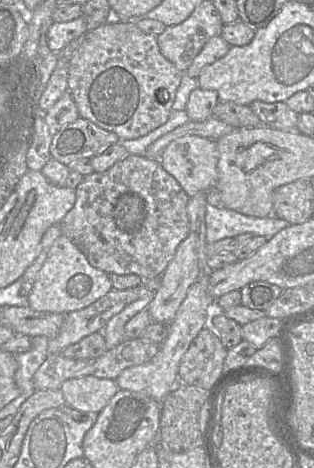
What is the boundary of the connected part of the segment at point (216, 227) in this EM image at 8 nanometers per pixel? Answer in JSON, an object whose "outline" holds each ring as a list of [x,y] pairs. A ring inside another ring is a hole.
{"outline":[[[206,205],[206,242],[212,244],[227,237],[242,234],[271,238],[282,229],[291,225],[275,215],[253,217],[243,215],[226,207]]]}

